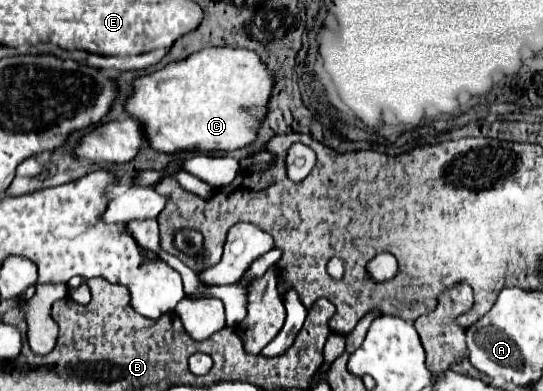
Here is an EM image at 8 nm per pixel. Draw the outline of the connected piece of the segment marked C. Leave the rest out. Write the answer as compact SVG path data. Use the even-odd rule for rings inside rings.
M203 48L183 60L177 60L177 62L169 62L167 66L163 66L161 70L153 72L153 74L147 74L147 76L139 76L133 80L133 94L127 98L125 102L125 112L135 118L139 124L141 124L141 130L143 130L143 136L145 136L145 144L151 148L151 150L157 150L157 152L169 152L169 154L177 154L177 152L227 152L227 150L237 150L237 148L243 148L247 144L251 144L255 140L255 132L257 132L257 126L261 124L263 116L265 116L265 104L269 100L269 94L271 94L271 86L273 86L273 78L271 78L271 72L265 70L265 64L261 62L261 58L257 58L257 54L249 52L249 50L241 50L241 48Z

